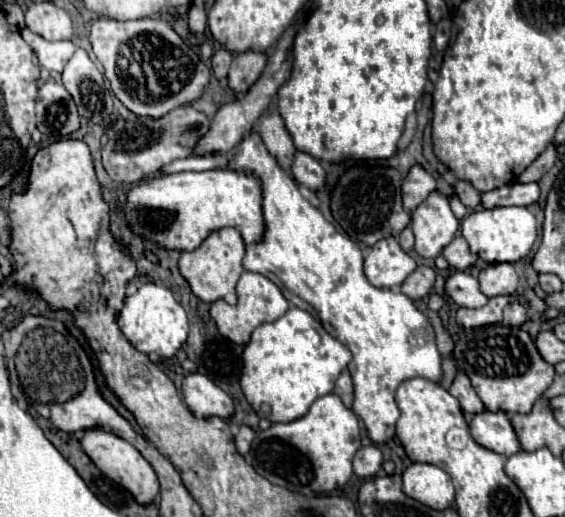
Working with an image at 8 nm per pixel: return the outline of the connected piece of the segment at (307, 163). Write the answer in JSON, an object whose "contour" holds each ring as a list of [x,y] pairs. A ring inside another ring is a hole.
{"contour":[[[297,151],[291,171],[293,171],[293,175],[297,175],[297,181],[301,185],[305,185],[309,191],[317,193],[317,191],[325,189],[325,177],[327,175],[315,157]]]}

